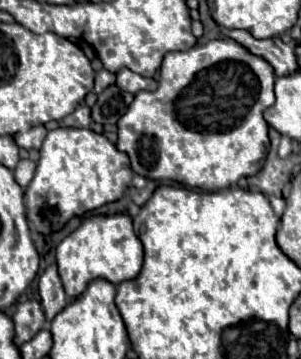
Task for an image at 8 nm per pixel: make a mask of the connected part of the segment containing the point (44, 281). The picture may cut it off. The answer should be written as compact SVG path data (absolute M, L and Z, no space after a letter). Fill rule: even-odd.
M55 263L49 265L45 269L45 273L39 277L39 295L41 295L41 305L45 309L47 321L51 321L51 317L55 317L55 313L59 313L59 309L63 309L63 305L67 305L69 299L63 289Z

